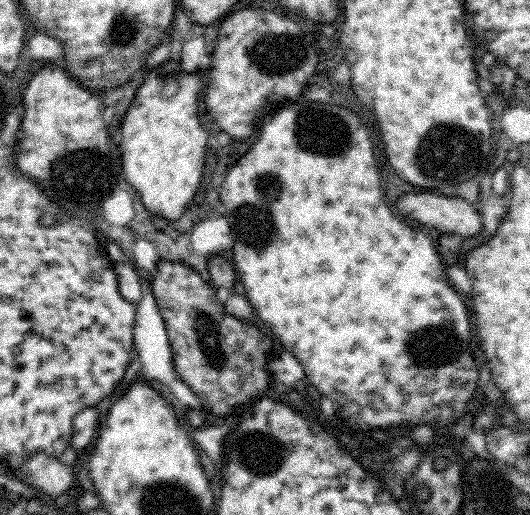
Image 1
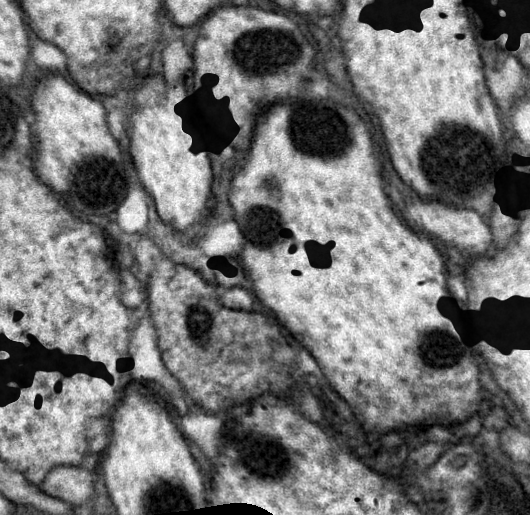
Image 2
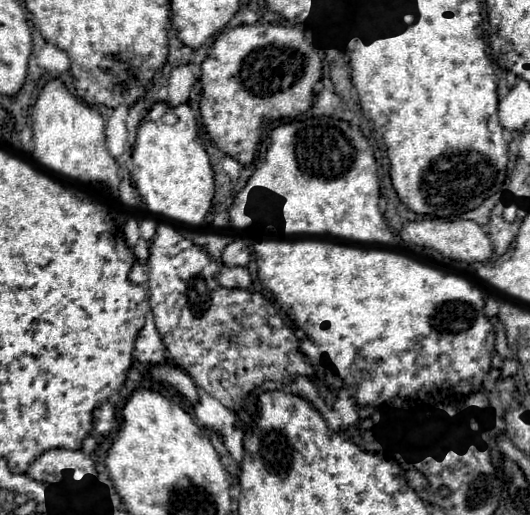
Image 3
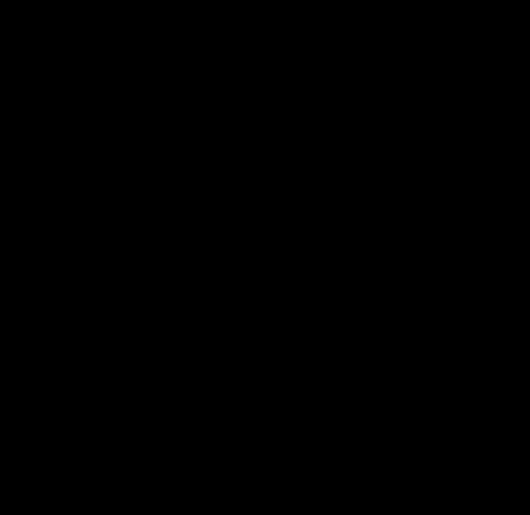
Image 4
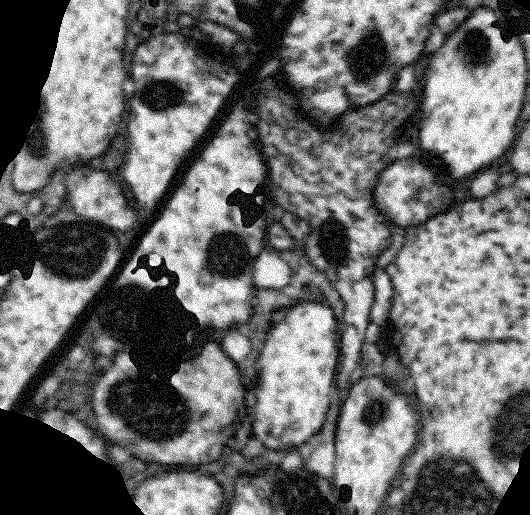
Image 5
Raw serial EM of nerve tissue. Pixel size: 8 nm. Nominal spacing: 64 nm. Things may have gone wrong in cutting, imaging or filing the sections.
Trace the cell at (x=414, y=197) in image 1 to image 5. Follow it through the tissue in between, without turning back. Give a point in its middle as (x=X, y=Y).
(x=95, y=197)

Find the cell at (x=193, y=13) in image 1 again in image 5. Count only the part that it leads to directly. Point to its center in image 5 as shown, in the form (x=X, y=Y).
(x=170, y=509)

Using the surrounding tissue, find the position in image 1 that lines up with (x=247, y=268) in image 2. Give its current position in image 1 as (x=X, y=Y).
(x=243, y=273)

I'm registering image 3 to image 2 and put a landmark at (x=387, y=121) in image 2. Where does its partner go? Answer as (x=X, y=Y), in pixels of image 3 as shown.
(x=390, y=139)

